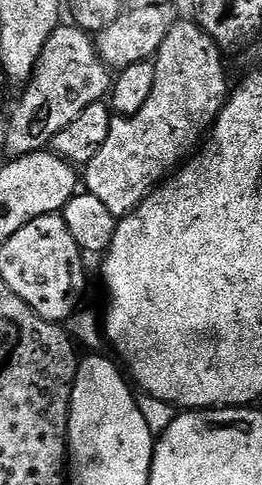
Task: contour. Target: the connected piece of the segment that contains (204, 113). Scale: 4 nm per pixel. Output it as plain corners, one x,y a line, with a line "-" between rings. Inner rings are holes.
181,19
171,27
153,61
155,87
151,87
147,103
133,117
114,116
111,132
99,150
99,155
95,155
95,159
91,159
91,163
83,169
84,188
95,195
95,199
103,202
111,215
120,219
128,213
134,213
149,193
193,156
203,138
212,130
231,92
229,77
225,74
225,61
221,56
221,46
213,42
211,35
204,33
196,20

